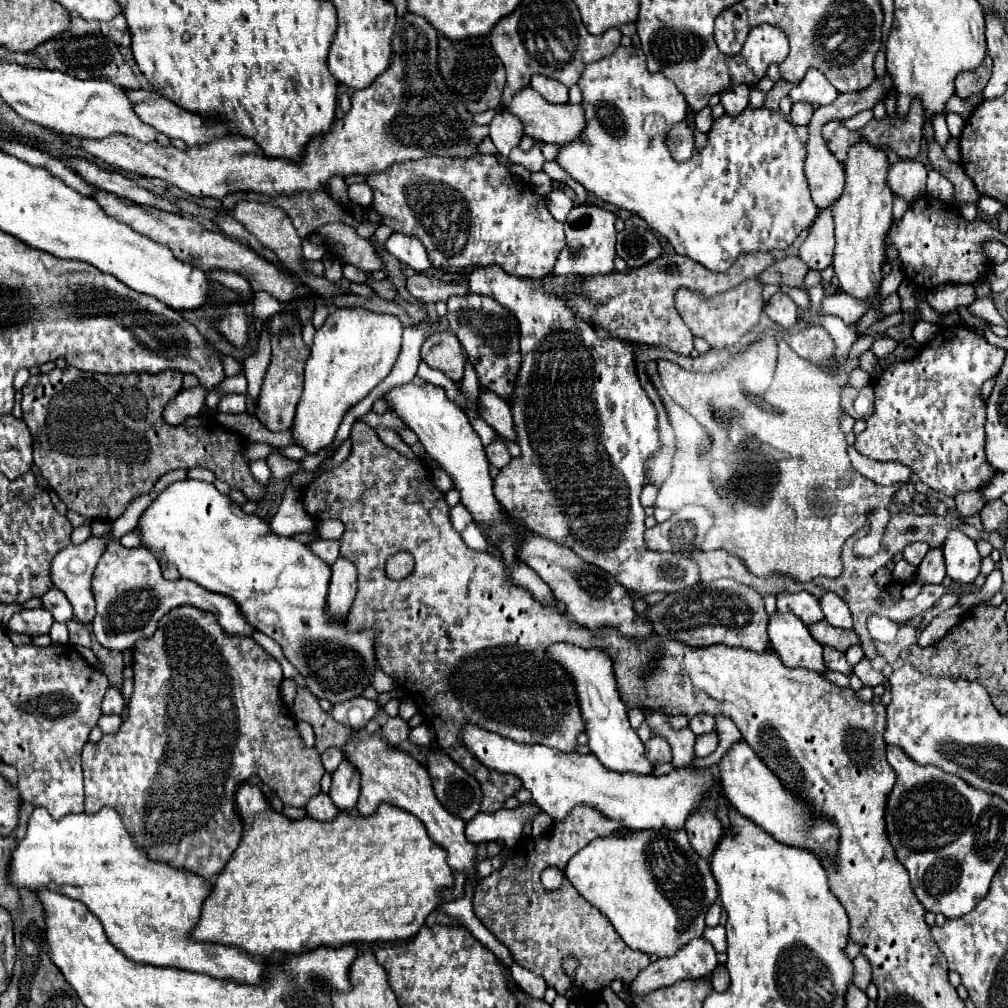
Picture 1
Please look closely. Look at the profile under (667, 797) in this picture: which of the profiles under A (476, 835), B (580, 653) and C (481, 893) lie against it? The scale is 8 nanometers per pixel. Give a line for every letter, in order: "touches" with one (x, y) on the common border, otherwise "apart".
A: touches (537, 805)
B: touches (616, 771)
C: touches (596, 811)

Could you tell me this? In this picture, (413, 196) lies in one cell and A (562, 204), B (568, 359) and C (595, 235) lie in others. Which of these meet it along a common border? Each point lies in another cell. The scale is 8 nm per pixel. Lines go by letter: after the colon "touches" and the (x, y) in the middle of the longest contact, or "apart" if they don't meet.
A: touches (551, 213)
B: touches (501, 268)
C: touches (562, 248)

